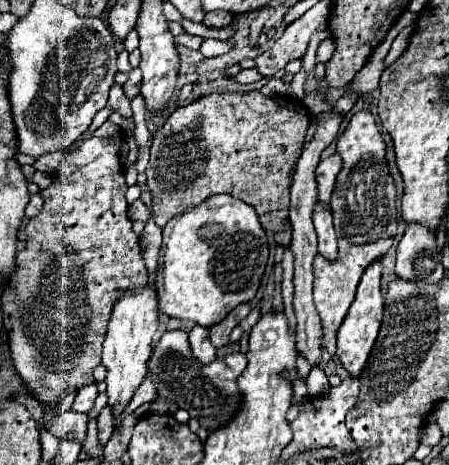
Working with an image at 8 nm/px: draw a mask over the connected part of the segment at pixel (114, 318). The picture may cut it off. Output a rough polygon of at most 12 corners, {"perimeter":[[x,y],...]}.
{"perimeter":[[151,283],[113,305],[101,357],[115,417],[147,375]]}

